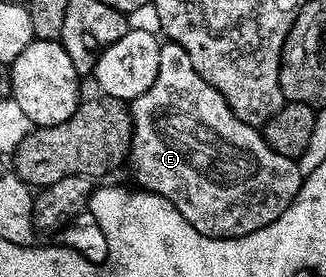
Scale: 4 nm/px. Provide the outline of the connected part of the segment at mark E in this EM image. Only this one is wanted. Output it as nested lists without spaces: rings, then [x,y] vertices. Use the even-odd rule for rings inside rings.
[[[170,41],[164,42],[159,49],[159,68],[155,80],[149,89],[145,89],[145,93],[141,93],[137,98],[130,100],[129,110],[131,113],[131,153],[129,156],[129,168],[131,167],[131,175],[136,179],[138,186],[143,191],[156,191],[161,197],[165,197],[175,210],[181,212],[185,217],[185,221],[189,221],[189,225],[193,225],[193,229],[197,229],[197,233],[208,235],[214,239],[236,239],[239,235],[254,235],[257,229],[261,229],[265,225],[269,225],[277,217],[281,217],[281,213],[285,213],[285,209],[289,204],[294,203],[299,187],[304,181],[304,176],[299,174],[299,164],[289,157],[281,157],[281,153],[273,150],[263,139],[263,132],[258,127],[250,127],[245,121],[241,121],[241,117],[237,117],[237,113],[227,103],[227,99],[223,93],[205,81],[197,69],[193,67],[193,62],[189,59],[188,53],[181,45]]]

